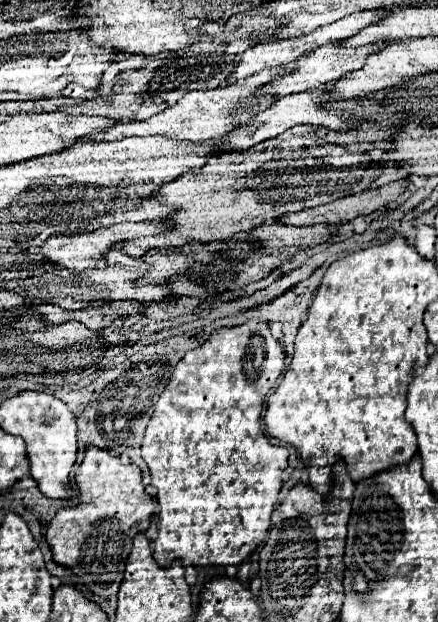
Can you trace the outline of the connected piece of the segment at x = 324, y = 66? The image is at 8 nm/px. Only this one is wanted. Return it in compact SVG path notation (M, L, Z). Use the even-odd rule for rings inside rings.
M387 41L383 43L373 43L373 45L363 45L363 47L341 47L341 43L327 43L323 47L319 47L313 55L309 57L301 57L297 59L295 63L291 63L291 73L261 87L261 93L265 95L275 95L275 97L283 97L283 95L291 95L291 93L301 93L301 91L307 91L307 89L315 89L315 87L321 87L321 85L329 85L337 79L341 79L345 73L351 73L351 71L357 71L365 65L365 57L369 53L379 53L383 47L387 45Z

